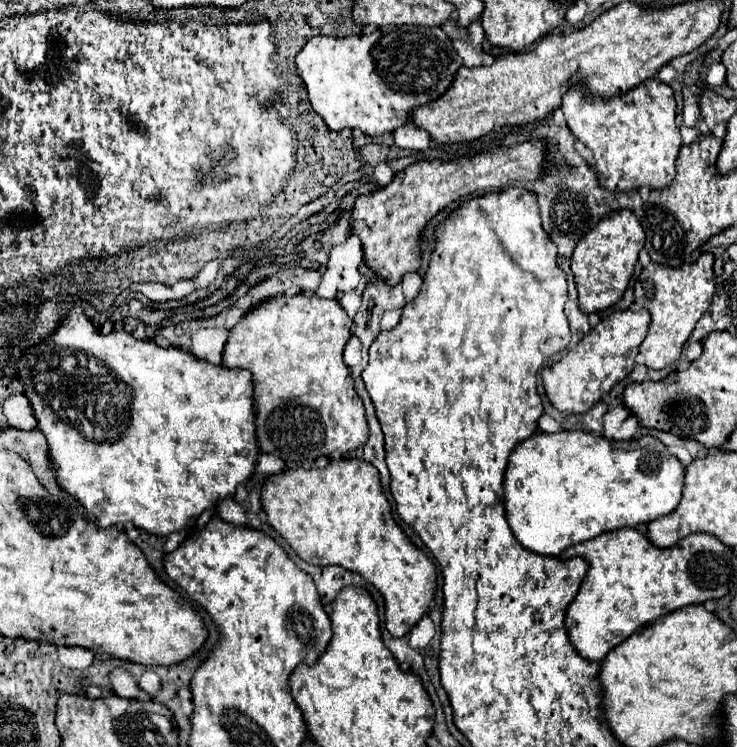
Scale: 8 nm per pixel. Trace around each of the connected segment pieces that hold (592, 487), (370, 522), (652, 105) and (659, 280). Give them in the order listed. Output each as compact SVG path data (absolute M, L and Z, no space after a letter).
M563 430L559 434L545 434L545 432L537 432L533 434L531 438L527 438L525 442L521 442L513 452L511 452L511 458L509 458L509 466L507 466L507 472L505 472L505 510L507 510L507 520L509 520L509 526L515 534L515 538L527 548L527 550L533 550L537 554L545 554L545 556L559 556L563 550L567 550L569 546L573 544L579 544L579 542L585 542L589 538L595 538L603 532L609 532L609 530L617 530L617 528L637 528L637 526L645 526L649 524L651 520L655 518L661 518L669 512L673 512L681 500L681 494L683 494L683 478L685 478L685 466L667 450L667 446L653 438L653 436L641 436L637 440L631 440L631 442L615 442L615 440L607 440L605 436L591 436L589 432L581 432L581 430Z
M363 460L329 462L323 470L285 470L273 476L261 492L269 524L289 542L295 554L315 566L343 566L361 574L385 598L387 630L401 638L429 612L437 590L435 564L417 550L391 520L379 472Z
M651 78L643 84L639 84L637 88L629 90L627 94L611 96L611 98L587 96L583 92L583 88L579 88L575 84L573 88L569 88L563 94L561 110L567 118L571 132L587 148L593 150L593 158L595 158L593 170L599 176L599 184L603 184L605 188L611 188L611 190L625 190L625 192L633 190L633 188L641 188L641 186L661 190L667 184L671 184L671 180L675 176L675 158L681 148L681 134L675 124L675 98L673 98L673 88L669 84L663 84L655 78Z
M707 252L699 256L697 262L683 264L677 268L651 262L639 274L635 282L635 306L651 312L649 332L639 346L639 352L643 354L647 368L661 370L681 356L683 344L691 336L697 320L707 312L715 292L713 260L713 254Z

